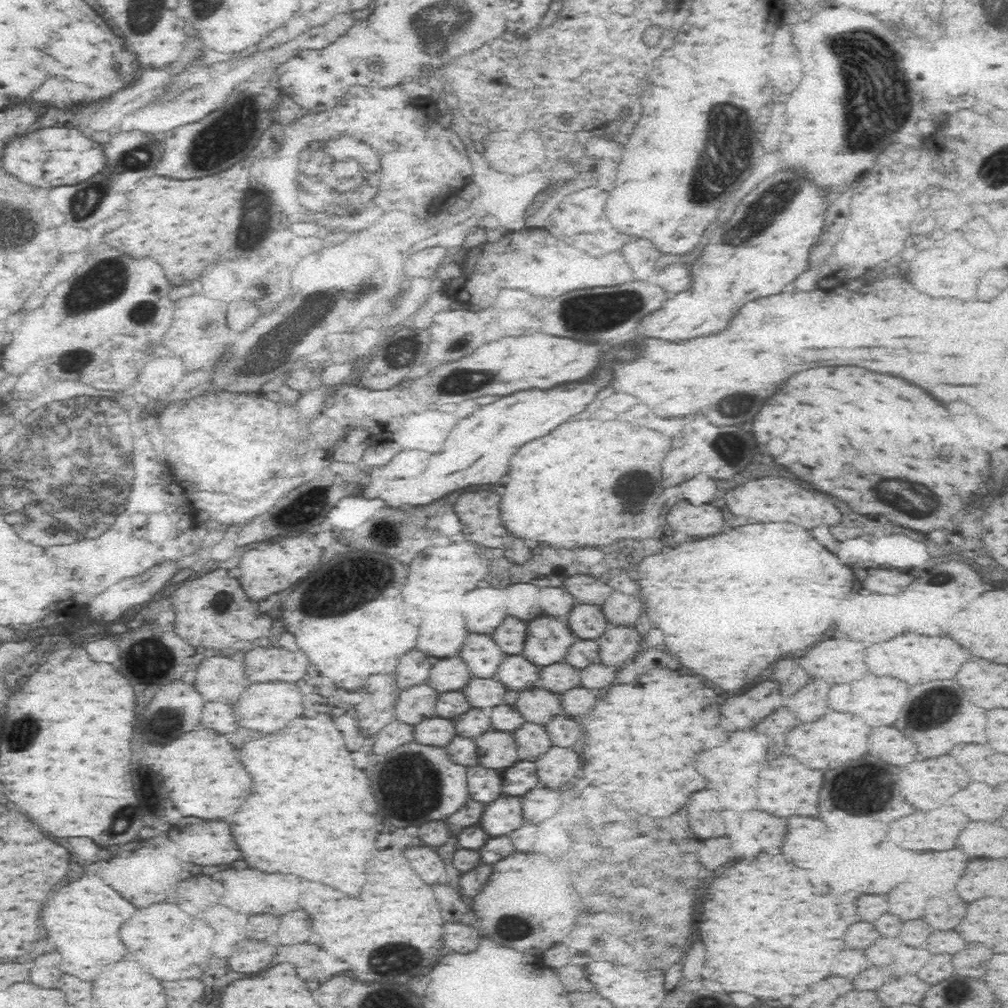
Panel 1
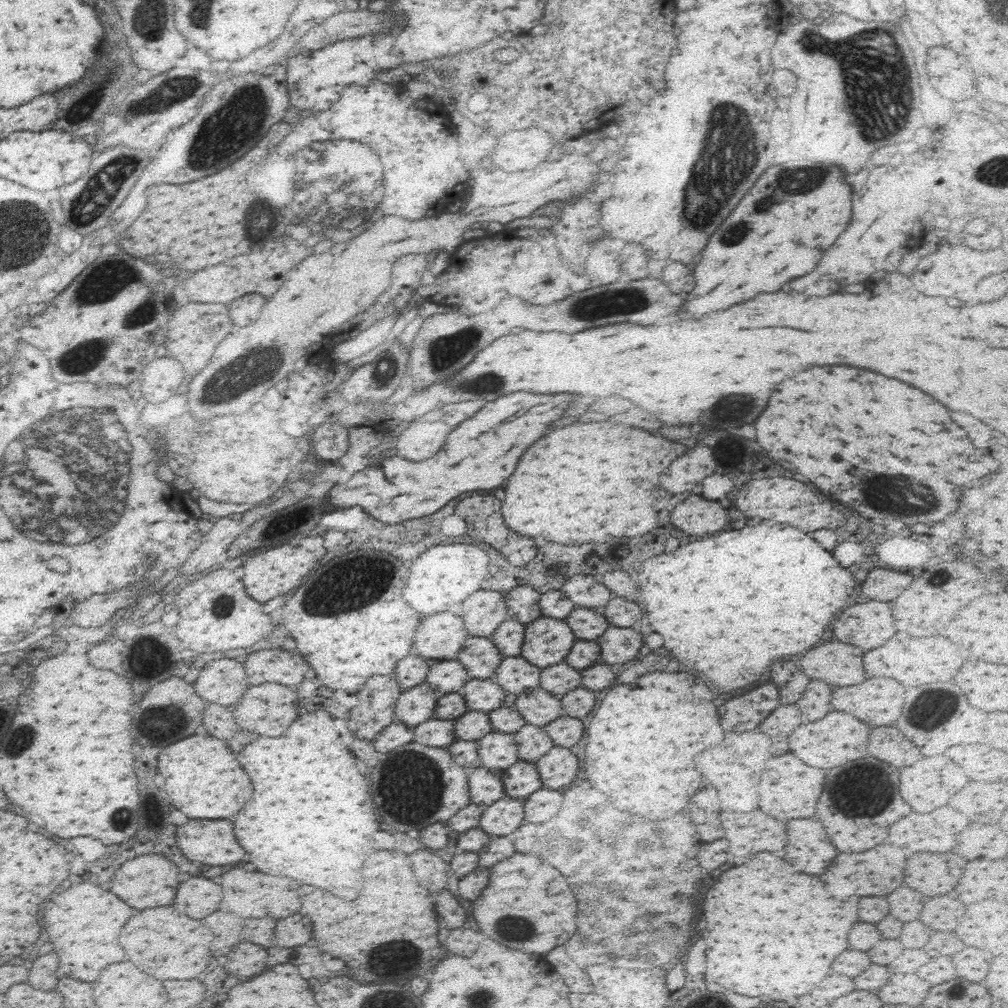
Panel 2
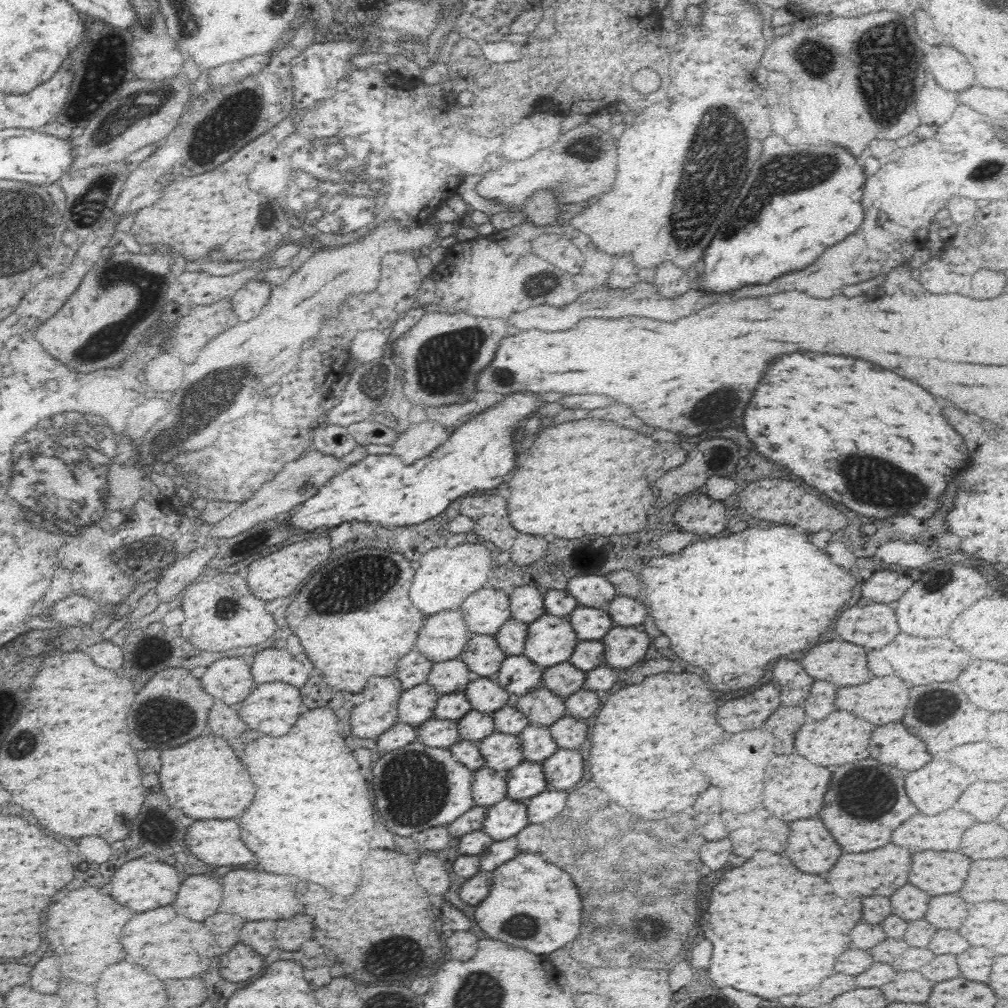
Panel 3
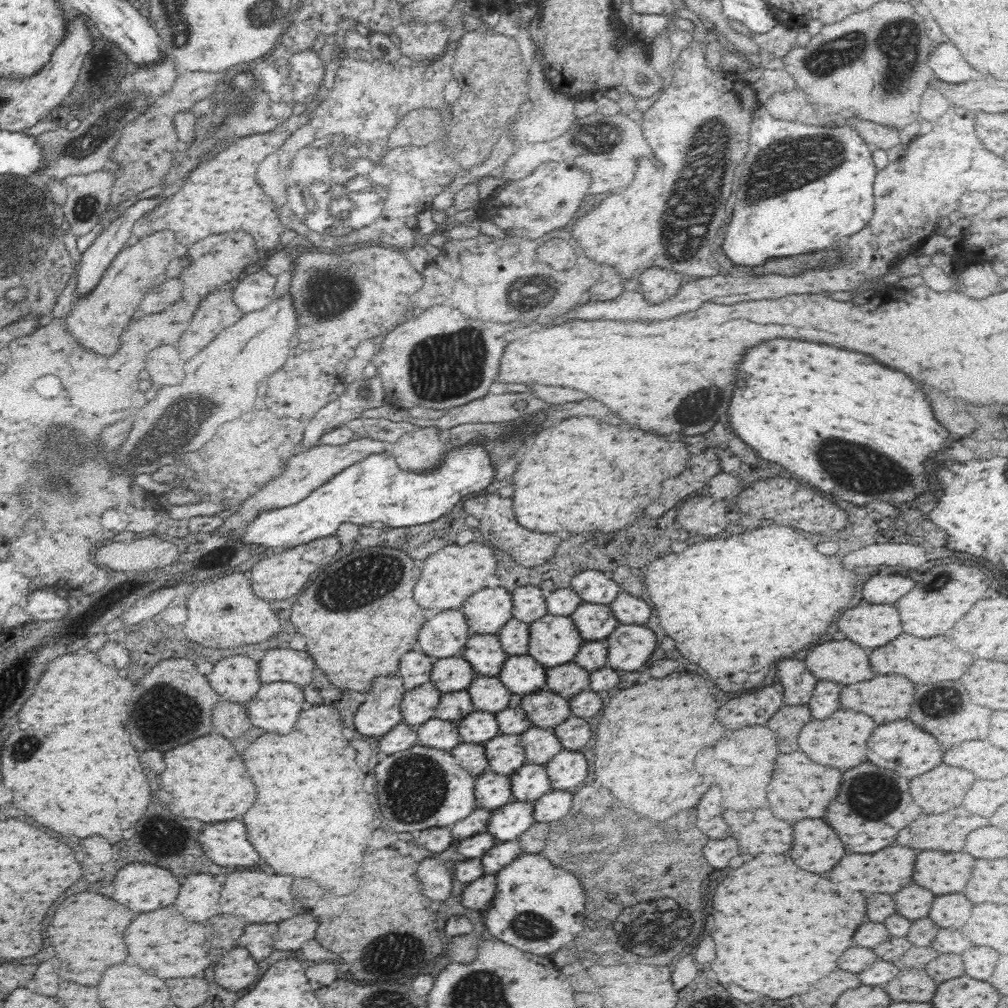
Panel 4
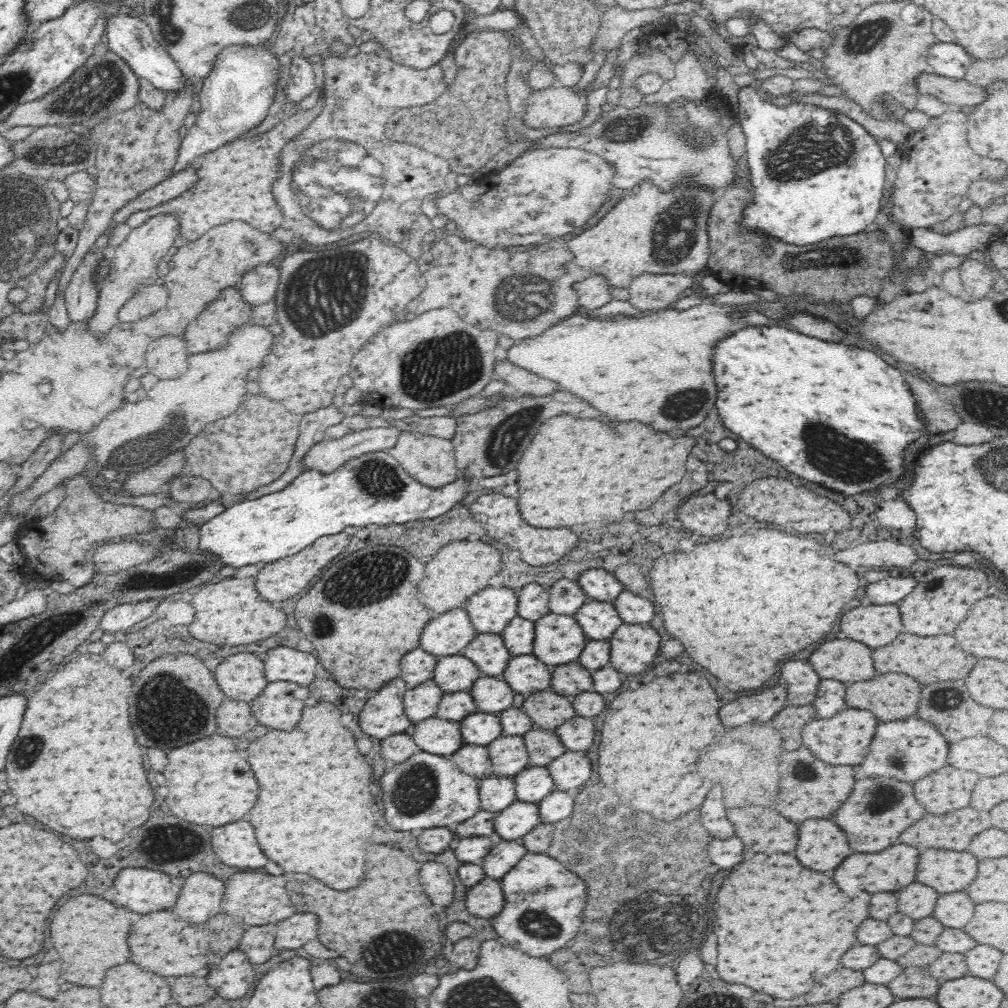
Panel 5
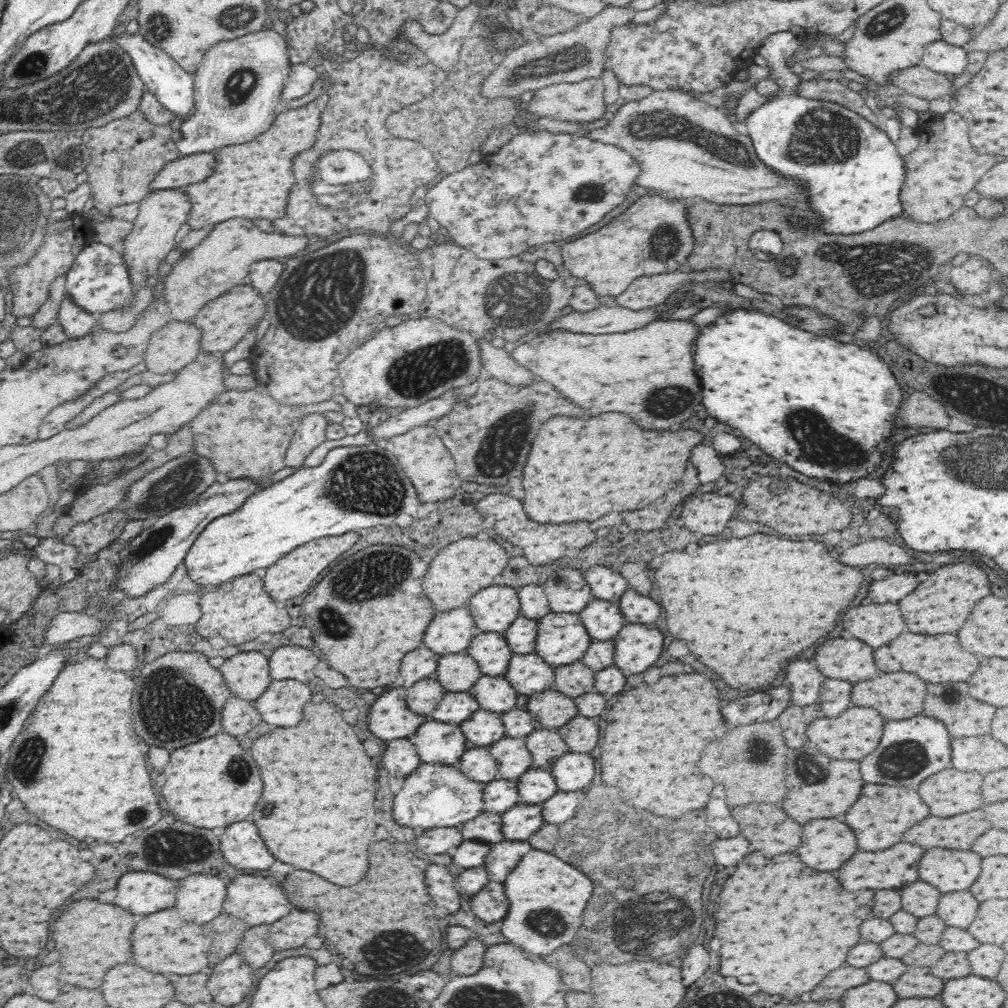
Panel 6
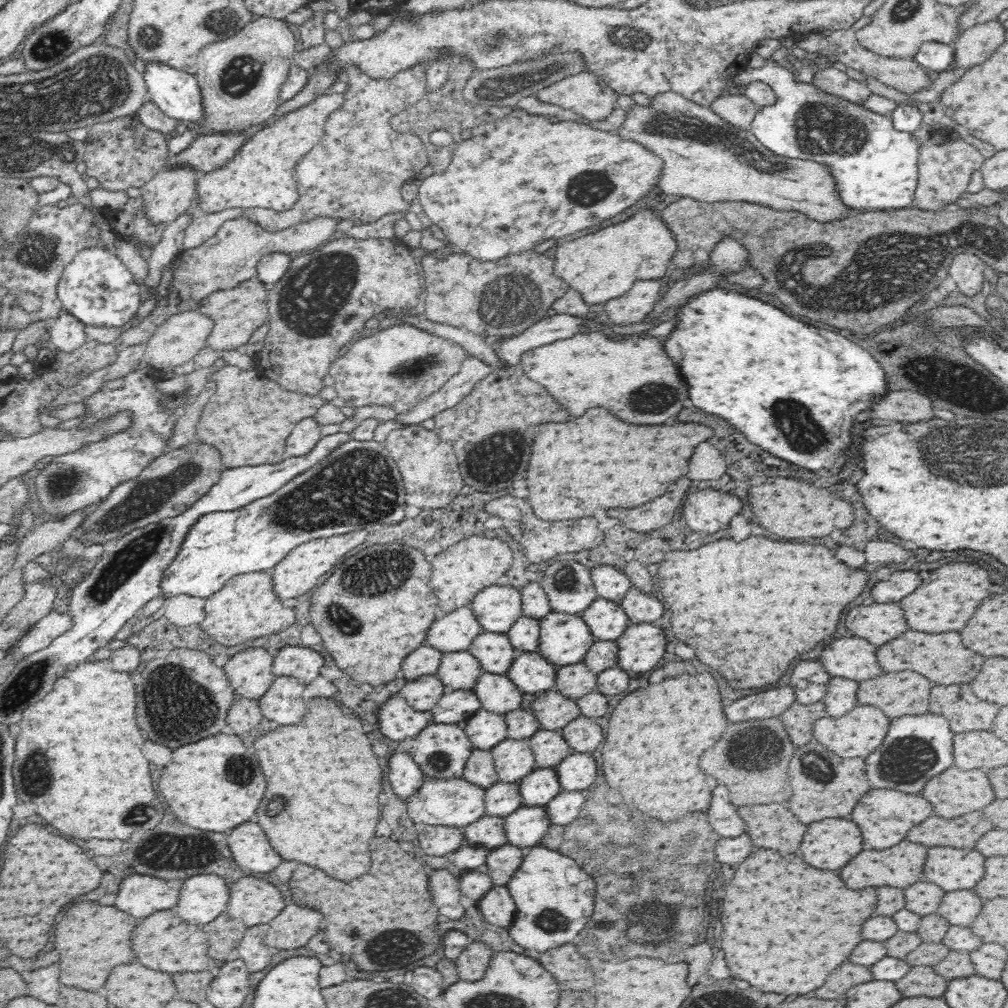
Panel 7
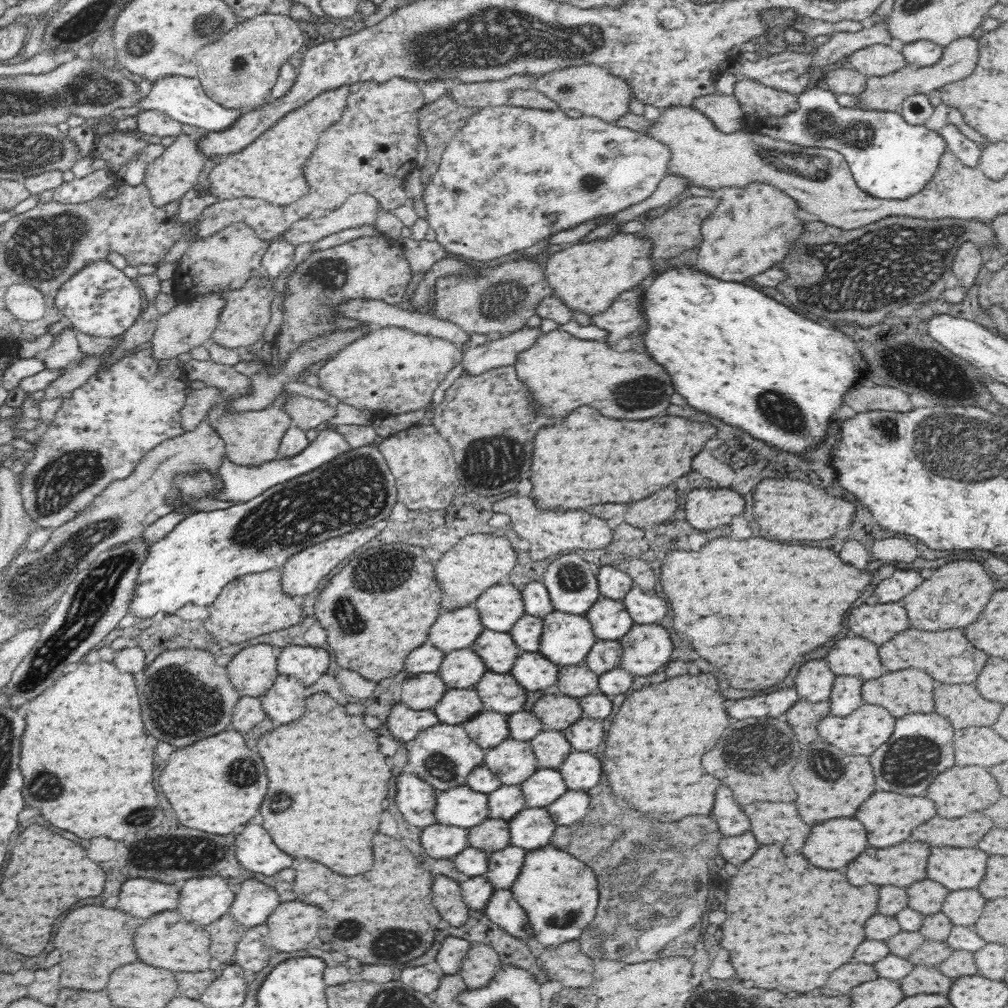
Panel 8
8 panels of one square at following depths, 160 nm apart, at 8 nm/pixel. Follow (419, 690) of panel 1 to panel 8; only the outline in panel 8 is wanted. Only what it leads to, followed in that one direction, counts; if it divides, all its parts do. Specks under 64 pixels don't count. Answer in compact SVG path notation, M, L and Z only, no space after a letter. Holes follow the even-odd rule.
M436 673L418 674L416 678L406 680L401 686L401 702L412 710L433 710L442 694L446 692L444 682Z

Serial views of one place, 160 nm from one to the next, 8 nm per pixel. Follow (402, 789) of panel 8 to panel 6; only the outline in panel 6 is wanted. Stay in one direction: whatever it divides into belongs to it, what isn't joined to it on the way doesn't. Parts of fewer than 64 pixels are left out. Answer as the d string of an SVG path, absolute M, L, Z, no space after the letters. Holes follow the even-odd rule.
M408 737L390 741L382 758L384 768L398 778L408 777L420 762L420 755Z

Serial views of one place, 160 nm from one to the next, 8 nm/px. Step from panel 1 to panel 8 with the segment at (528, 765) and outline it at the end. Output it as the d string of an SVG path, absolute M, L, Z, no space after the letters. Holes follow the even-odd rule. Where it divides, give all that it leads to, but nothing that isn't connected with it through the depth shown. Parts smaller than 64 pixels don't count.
M539 768L521 784L526 804L532 808L542 808L552 804L567 789L559 770L553 768Z

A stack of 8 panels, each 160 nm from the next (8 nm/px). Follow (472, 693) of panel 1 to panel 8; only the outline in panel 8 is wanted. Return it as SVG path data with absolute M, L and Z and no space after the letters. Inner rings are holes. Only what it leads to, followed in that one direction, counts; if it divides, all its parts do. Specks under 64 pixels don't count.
M485 672L482 680L476 683L476 690L484 702L484 708L500 714L518 712L526 702L526 690L522 690L510 674Z

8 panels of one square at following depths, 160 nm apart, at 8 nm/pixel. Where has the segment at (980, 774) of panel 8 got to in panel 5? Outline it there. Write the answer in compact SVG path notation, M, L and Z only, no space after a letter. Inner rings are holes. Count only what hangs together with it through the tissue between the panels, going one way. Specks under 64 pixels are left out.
M946 766L914 784L914 794L918 802L930 814L944 814L950 810L966 808L970 804L972 782L968 782L968 774Z

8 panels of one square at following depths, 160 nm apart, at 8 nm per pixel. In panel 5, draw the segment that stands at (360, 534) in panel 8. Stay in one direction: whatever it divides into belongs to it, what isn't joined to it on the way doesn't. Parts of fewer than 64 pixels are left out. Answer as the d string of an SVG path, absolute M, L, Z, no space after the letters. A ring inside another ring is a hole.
M345 533L320 537L310 544L310 546L306 546L305 549L300 550L296 554L292 554L292 556L287 556L276 562L268 562L255 577L256 590L270 602L282 602L288 600L288 598L292 598L292 596L296 596L296 594L300 594L320 574L320 570L324 566L330 564L338 554L344 552L349 542L350 537Z

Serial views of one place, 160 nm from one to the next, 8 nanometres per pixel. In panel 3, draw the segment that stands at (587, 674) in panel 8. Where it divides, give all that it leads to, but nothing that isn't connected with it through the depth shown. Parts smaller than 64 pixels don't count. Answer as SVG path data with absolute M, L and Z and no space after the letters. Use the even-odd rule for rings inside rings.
M558 664L544 672L544 686L563 698L584 686L584 672L572 664Z

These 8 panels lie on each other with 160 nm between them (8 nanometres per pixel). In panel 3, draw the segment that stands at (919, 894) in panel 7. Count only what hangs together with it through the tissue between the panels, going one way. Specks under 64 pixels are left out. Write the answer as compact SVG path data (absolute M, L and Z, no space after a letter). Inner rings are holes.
M906 884L900 890L896 890L890 900L892 900L894 914L898 914L904 920L916 920L916 918L924 916L930 898L926 892Z

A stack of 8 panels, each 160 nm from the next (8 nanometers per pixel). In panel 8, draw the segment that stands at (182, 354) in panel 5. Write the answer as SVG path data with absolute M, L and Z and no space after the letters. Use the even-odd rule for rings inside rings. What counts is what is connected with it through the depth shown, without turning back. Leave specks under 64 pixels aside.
M208 293L198 295L194 300L181 302L157 320L155 333L150 342L152 357L154 359L177 358L180 354L186 354L197 346L207 345L214 329L218 326L218 316L223 306L223 298L220 293Z

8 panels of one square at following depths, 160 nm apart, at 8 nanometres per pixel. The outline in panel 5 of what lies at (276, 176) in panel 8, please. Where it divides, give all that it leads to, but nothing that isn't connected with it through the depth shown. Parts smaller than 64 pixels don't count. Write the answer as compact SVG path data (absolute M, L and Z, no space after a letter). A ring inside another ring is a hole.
M318 108L298 110L292 116L281 118L273 129L261 135L236 139L203 154L196 165L198 180L194 186L164 204L131 214L127 218L128 226L138 228L152 217L174 215L184 242L198 240L202 234L206 234L206 230L226 224L228 220L242 220L262 232L272 234L283 222L282 211L278 210L274 196L270 194L270 186L277 176L277 156L286 142L298 136L316 118L316 114Z

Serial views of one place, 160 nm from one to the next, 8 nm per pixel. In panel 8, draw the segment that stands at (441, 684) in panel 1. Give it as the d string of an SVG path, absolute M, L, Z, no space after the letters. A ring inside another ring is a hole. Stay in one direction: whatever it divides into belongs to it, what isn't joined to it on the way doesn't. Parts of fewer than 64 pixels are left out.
M470 648L445 653L438 676L448 688L470 688L486 672L484 661Z

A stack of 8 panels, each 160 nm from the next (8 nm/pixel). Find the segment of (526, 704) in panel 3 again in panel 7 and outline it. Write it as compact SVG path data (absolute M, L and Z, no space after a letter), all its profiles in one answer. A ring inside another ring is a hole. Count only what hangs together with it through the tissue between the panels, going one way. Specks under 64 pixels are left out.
M554 689L542 691L540 696L536 696L530 711L536 716L542 729L553 731L563 729L580 716L576 700Z

